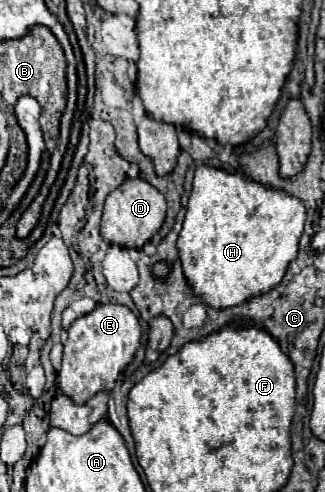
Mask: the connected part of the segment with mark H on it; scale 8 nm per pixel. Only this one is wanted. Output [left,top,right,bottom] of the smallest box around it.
[178,166,306,308]

